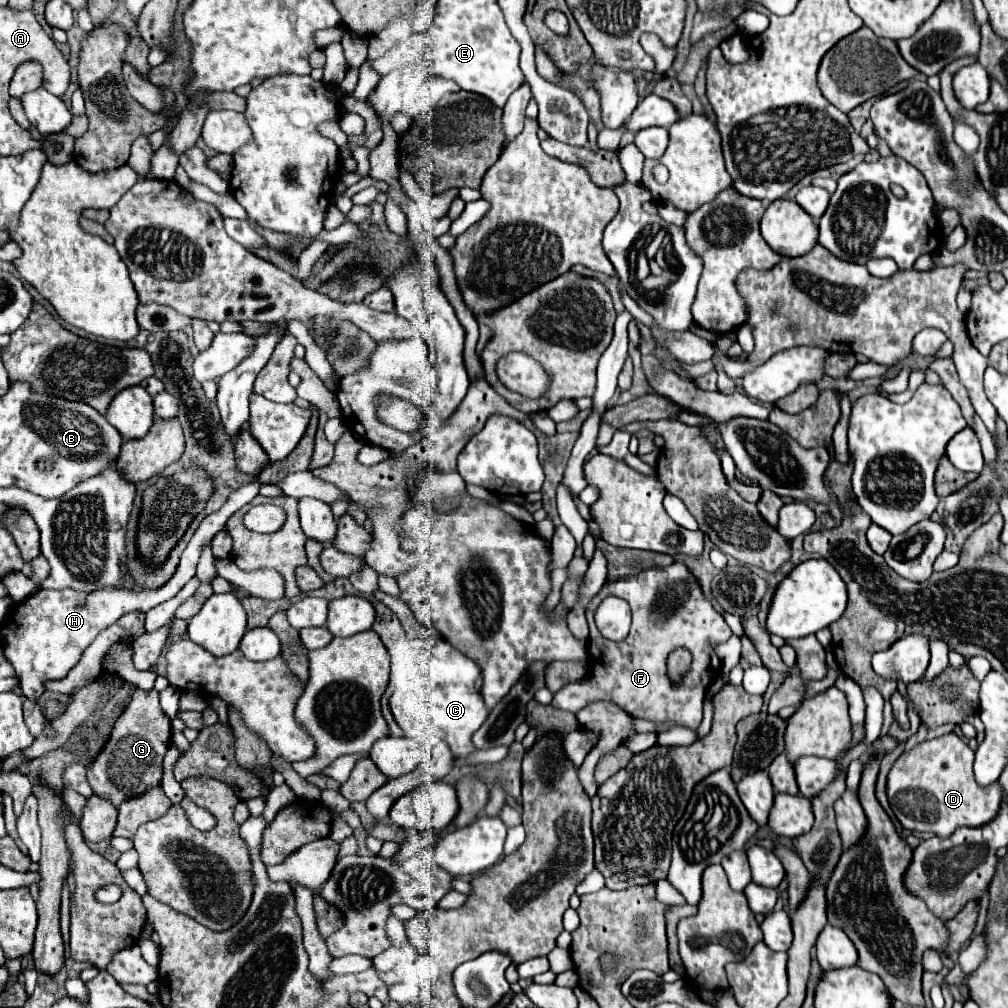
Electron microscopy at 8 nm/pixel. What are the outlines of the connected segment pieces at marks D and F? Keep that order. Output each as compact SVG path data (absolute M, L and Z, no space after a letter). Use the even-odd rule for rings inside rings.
M956 734L926 740L904 752L888 774L888 800L902 826L948 838L958 826L980 828L994 820L1002 804L1000 786L980 788L974 780L972 764L974 750Z
M674 562L670 566L654 566L638 576L606 582L598 596L590 600L586 620L589 626L588 676L562 686L554 694L550 706L578 714L588 704L606 700L622 706L624 712L634 718L662 722L662 730L668 730L670 724L688 728L700 724L704 694L722 674L722 662L714 652L714 646L726 642L732 630L704 596L698 578L694 578L686 564ZM610 594L628 600L632 608L630 634L620 642L602 638L594 626L594 610L600 600ZM676 646L684 646L692 652L692 670L684 676L678 690L670 686L666 676L666 658Z

